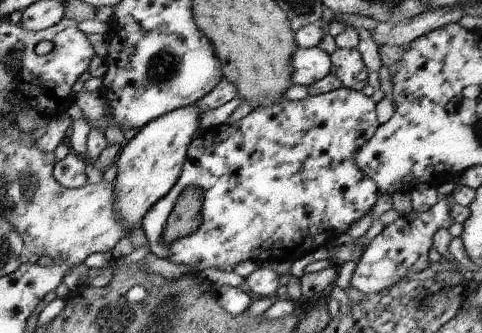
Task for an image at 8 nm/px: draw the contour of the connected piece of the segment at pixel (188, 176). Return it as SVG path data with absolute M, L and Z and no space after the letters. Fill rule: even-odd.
M340 87L336 88L336 90L332 90L332 92L308 96L300 100L281 99L278 102L274 102L274 104L268 104L268 106L256 106L252 108L252 112L250 112L248 116L245 116L242 120L238 120L238 122L229 119L221 125L204 129L202 133L195 136L192 142L190 142L176 184L174 184L170 192L156 202L156 204L148 210L148 214L142 218L140 227L144 230L147 238L147 244L150 248L150 257L164 258L170 262L189 266L191 268L190 277L198 277L199 272L208 270L208 268L223 269L226 268L226 266L236 266L240 264L240 262L246 262L246 260L253 260L258 264L270 262L270 260L294 262L298 260L298 258L302 258L302 256L308 254L313 248L328 248L332 244L337 243L338 239L354 222L358 222L360 218L364 218L366 214L372 212L372 208L381 194L379 188L376 186L376 182L368 178L365 174L362 174L360 168L356 166L356 160L354 160L354 152L360 150L360 148L374 136L374 133L380 126L377 119L376 105L372 97L365 96L362 91ZM184 188L200 188L200 190L204 190L201 210L202 223L192 234L178 238L178 240L174 240L174 242L170 244L164 244L162 232L164 232L164 228L166 228L166 220L168 216L170 216L170 212L172 212L176 200Z

